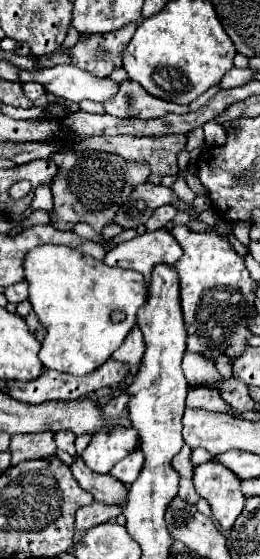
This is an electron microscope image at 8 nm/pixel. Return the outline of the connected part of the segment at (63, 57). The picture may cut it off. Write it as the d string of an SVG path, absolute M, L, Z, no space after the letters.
M128 24L124 30L116 30L112 34L82 34L72 48L36 58L38 68L72 64L90 72L92 76L108 78L112 70L122 68L122 52L132 40L136 28L138 26Z

